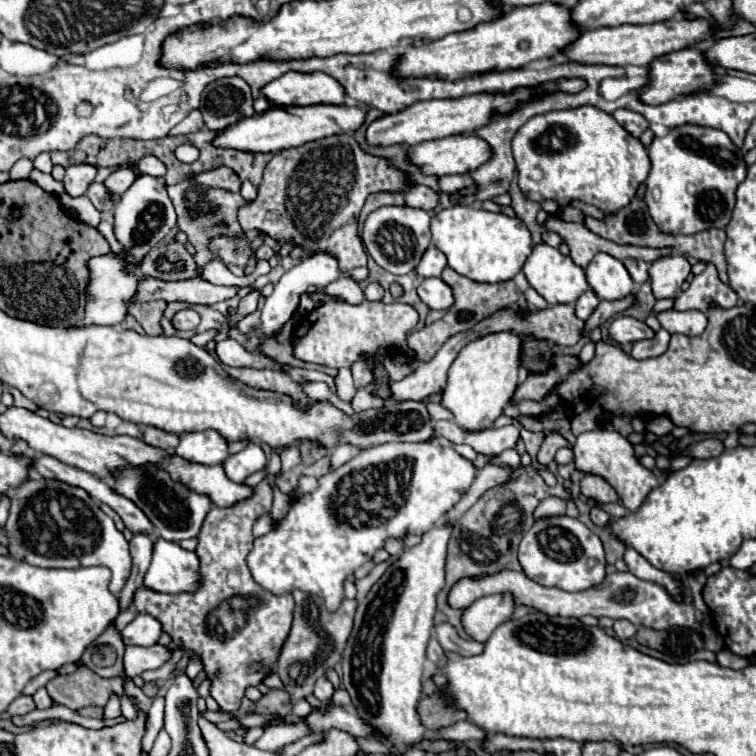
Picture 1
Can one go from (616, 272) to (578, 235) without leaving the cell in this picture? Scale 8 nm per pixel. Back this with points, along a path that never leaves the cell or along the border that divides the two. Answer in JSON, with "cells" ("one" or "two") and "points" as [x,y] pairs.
{"cells":"two","points":[[584,269],[600,253],[610,254],[613,258],[623,261]]}

